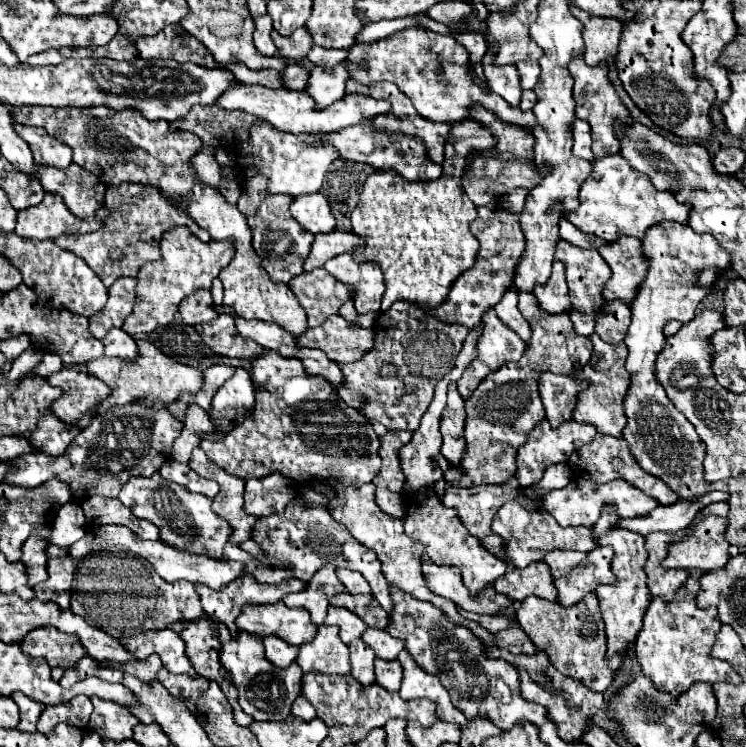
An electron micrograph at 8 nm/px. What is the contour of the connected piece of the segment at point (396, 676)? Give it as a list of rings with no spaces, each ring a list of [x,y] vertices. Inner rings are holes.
[[[376,659],[374,661],[374,673],[376,673],[376,683],[388,691],[398,691],[400,681],[402,681],[402,665],[394,661],[384,661]]]

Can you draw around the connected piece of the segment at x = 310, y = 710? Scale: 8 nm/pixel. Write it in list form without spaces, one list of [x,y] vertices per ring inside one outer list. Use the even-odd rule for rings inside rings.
[[[300,695],[300,697],[294,701],[294,705],[292,705],[292,713],[298,715],[298,717],[304,717],[304,719],[314,719],[314,717],[316,717],[316,709],[314,709],[314,705],[312,705],[304,695]]]

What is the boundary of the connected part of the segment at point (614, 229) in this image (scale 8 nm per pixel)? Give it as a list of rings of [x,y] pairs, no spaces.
[[[608,155],[594,161],[594,171],[588,181],[584,181],[580,189],[580,209],[566,213],[568,221],[572,221],[580,231],[602,237],[604,241],[618,241],[622,235],[644,239],[646,231],[664,221],[688,223],[690,205],[678,203],[674,193],[658,191],[650,183],[650,179],[636,171],[622,155]]]

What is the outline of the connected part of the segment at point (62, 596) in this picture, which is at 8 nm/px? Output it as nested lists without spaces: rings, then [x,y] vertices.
[[[58,557],[48,561],[48,581],[34,587],[36,599],[52,601],[60,607],[60,611],[70,609],[72,595],[72,575],[76,569],[76,561],[72,557]]]

